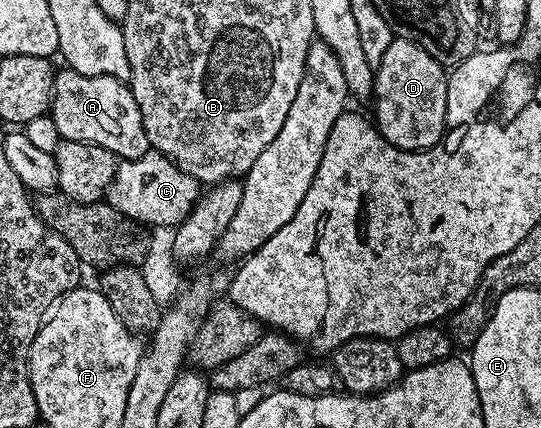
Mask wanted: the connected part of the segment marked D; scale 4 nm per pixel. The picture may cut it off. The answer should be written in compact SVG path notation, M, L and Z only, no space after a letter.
M393 38L390 49L382 53L382 61L374 68L371 98L376 99L376 128L394 145L403 151L426 151L444 136L444 122L446 121L446 89L448 75L445 64L440 63L426 49L408 39Z

